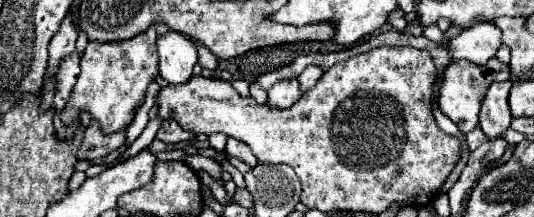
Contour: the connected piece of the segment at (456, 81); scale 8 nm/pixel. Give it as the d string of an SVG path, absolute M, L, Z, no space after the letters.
M496 56L492 60L488 60L486 66L478 66L478 64L468 64L468 60L460 62L460 64L448 64L444 70L444 80L440 86L440 96L438 96L438 106L440 110L466 134L470 130L474 130L478 126L478 112L480 112L480 102L484 92L488 90L488 86L492 82L504 82L510 78L510 68L506 64L502 64Z

